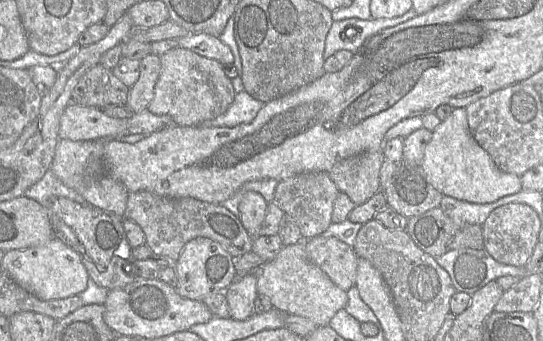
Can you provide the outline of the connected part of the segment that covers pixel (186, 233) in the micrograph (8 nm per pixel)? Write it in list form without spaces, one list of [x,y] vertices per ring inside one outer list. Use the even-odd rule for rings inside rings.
[[[148,191],[129,193],[124,218],[133,221],[145,234],[145,245],[155,254],[175,263],[184,245],[197,237],[219,243],[233,258],[252,250],[253,238],[240,219],[221,204],[203,202],[194,198],[171,198]]]

